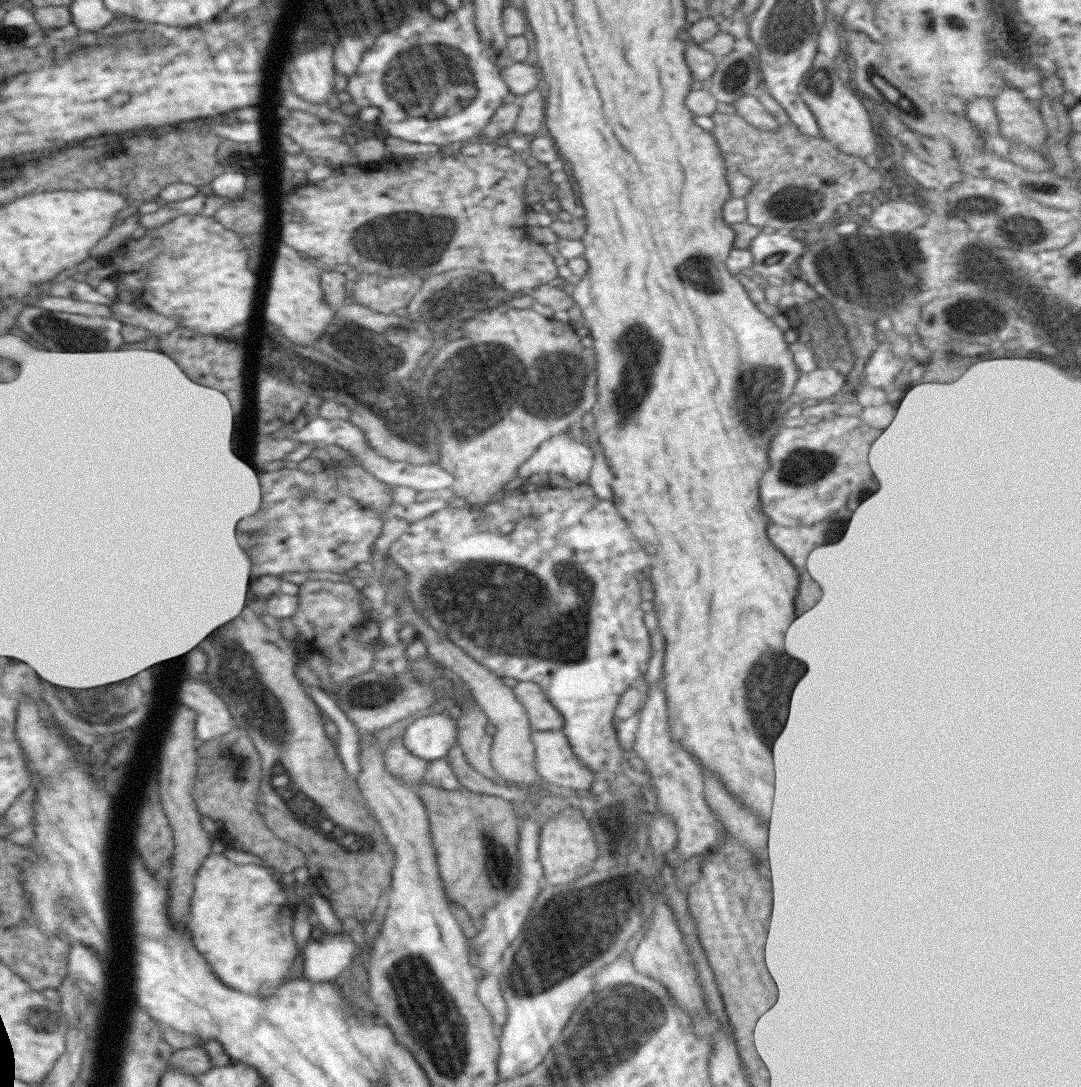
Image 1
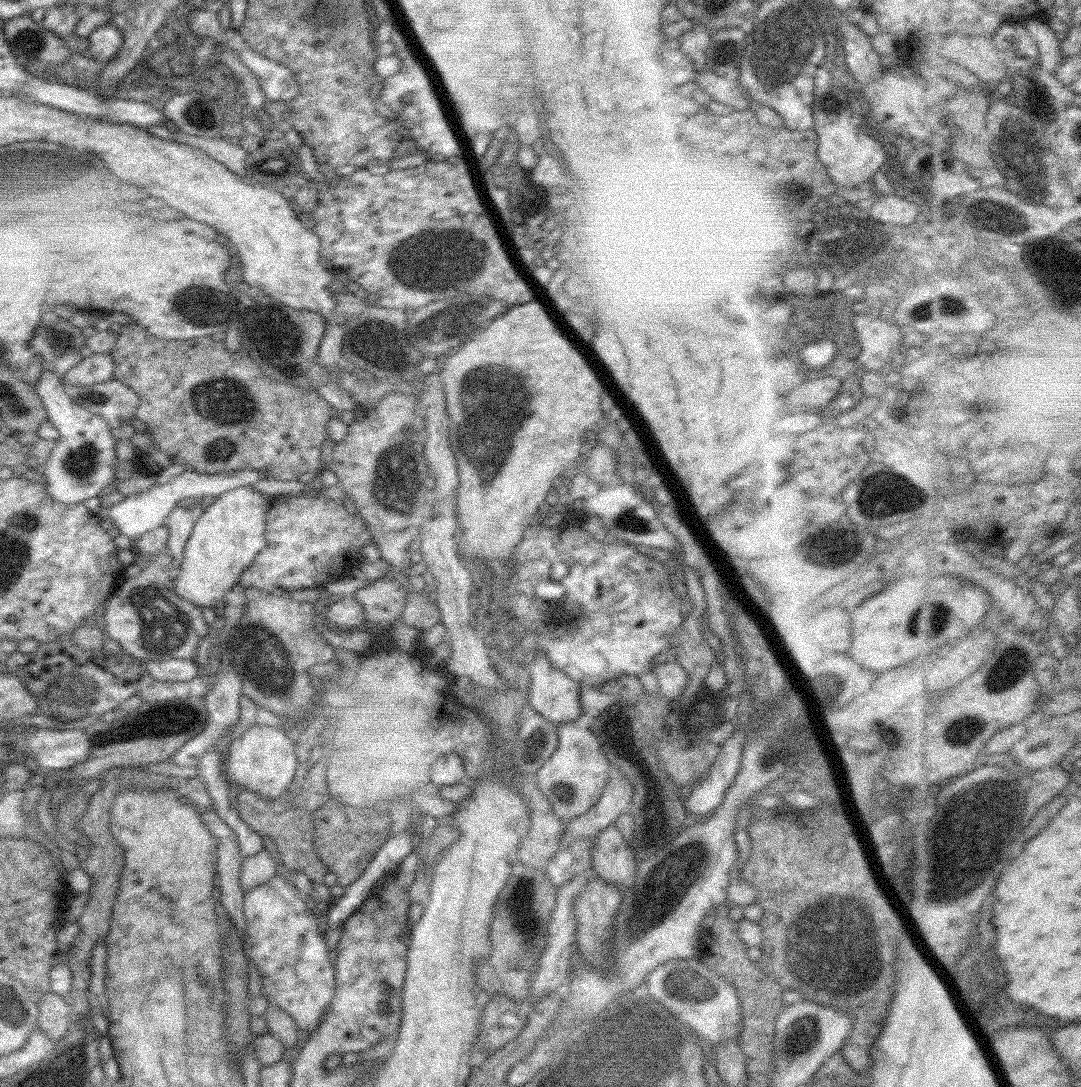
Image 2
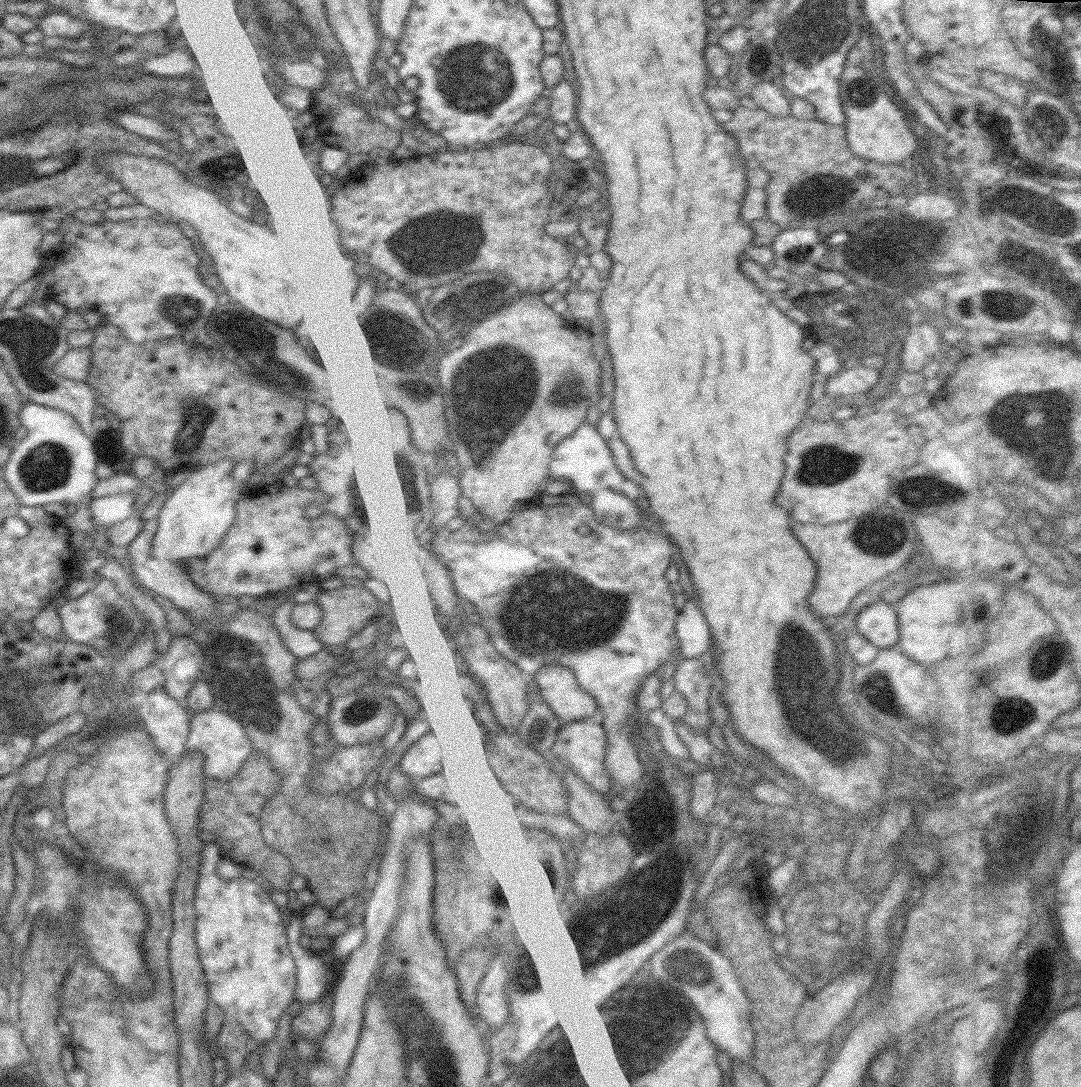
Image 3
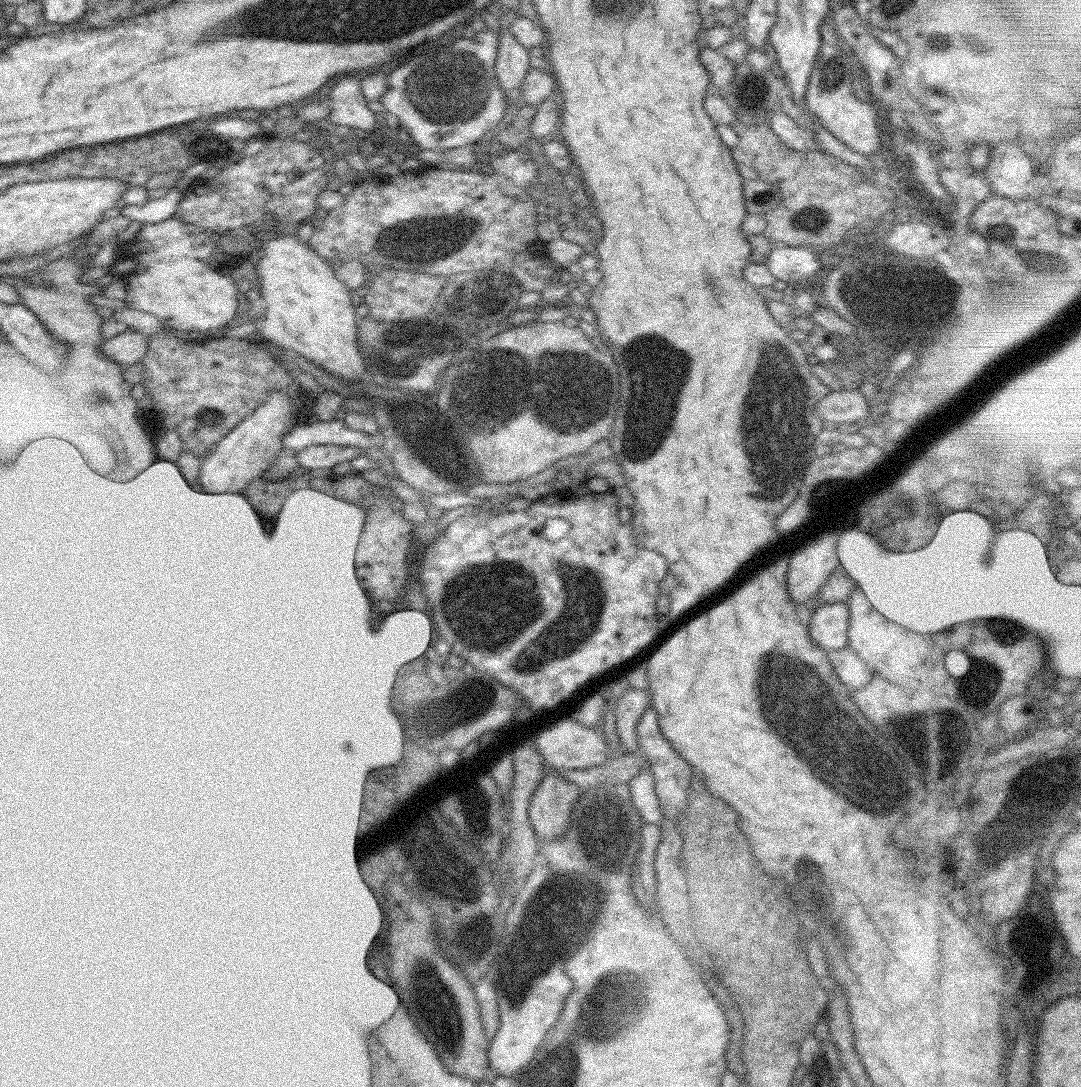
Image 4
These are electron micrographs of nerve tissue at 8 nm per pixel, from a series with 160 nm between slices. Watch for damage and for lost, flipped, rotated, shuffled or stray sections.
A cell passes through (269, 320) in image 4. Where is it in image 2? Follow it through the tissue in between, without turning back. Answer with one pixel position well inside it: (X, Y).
(283, 259)

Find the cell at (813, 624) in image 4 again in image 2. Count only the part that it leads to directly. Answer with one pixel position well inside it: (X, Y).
(830, 627)

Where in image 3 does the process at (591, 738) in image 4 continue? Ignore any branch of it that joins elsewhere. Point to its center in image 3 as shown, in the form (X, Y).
(583, 745)

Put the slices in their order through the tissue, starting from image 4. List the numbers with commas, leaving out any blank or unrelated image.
4, 1, 3, 2

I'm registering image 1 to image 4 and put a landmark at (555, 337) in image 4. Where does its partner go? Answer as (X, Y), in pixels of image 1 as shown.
(540, 326)

